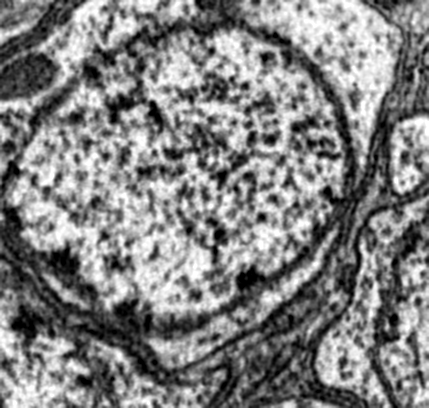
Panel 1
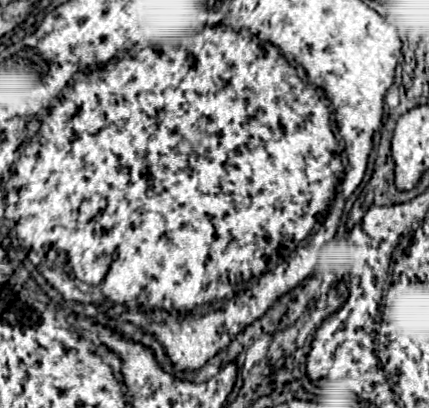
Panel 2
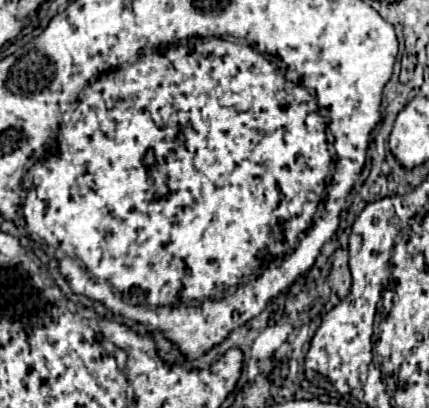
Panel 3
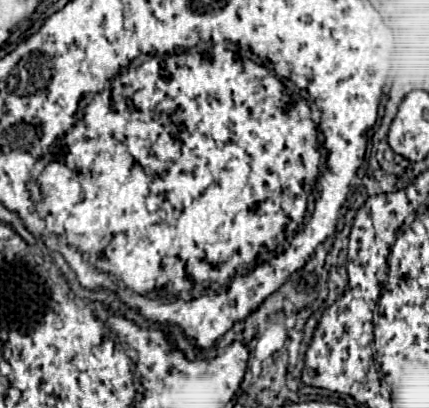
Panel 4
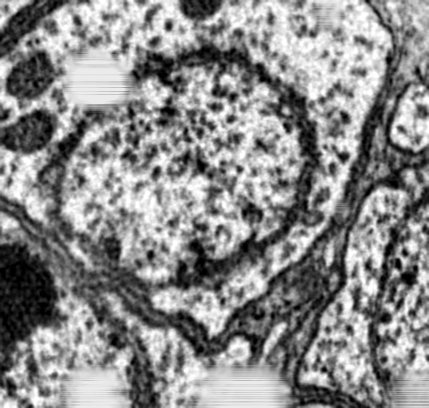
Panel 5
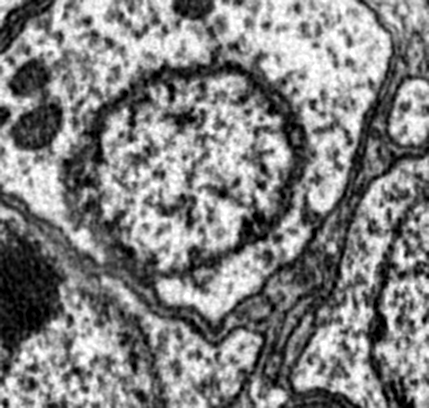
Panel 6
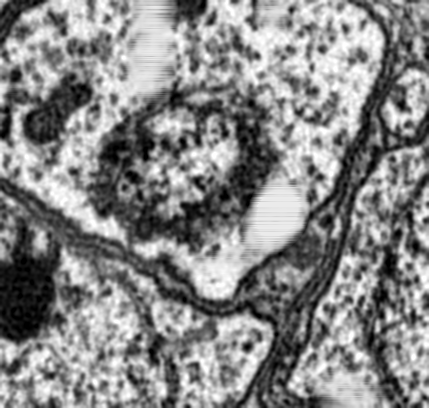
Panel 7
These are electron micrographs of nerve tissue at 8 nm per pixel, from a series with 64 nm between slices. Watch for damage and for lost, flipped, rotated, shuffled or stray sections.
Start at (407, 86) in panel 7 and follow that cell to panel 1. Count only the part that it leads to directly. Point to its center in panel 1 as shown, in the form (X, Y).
(414, 144)

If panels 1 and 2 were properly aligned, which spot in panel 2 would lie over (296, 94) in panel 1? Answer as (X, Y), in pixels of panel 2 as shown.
(293, 92)

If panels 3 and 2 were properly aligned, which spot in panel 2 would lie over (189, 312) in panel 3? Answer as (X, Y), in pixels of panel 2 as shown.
(192, 310)

